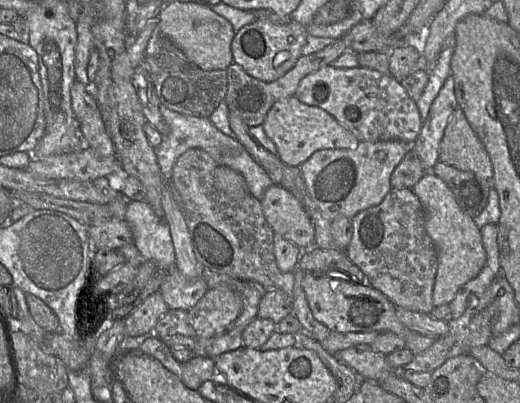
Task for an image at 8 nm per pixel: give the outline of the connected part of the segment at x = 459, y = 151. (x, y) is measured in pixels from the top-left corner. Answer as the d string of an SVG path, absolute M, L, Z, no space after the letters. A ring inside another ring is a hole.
M458 107L449 118L440 142L439 161L472 172L492 184L494 173L489 155Z

